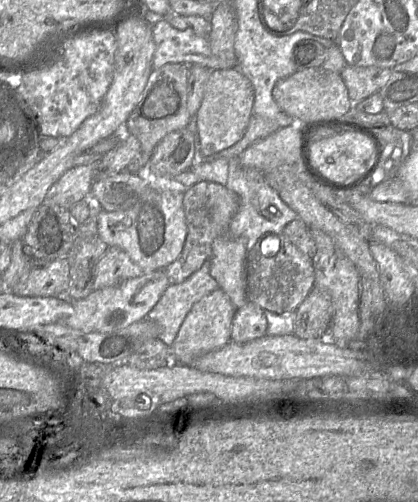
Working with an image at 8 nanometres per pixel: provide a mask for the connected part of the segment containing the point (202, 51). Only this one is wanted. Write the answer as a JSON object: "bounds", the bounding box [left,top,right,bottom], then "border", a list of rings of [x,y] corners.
{"bounds":[151,19,238,70],"border":[[[158,19],[151,29],[156,45],[154,70],[167,64],[201,65],[210,70],[238,68],[237,57],[218,58],[212,52],[209,40],[191,29],[175,29],[165,19]]]}

